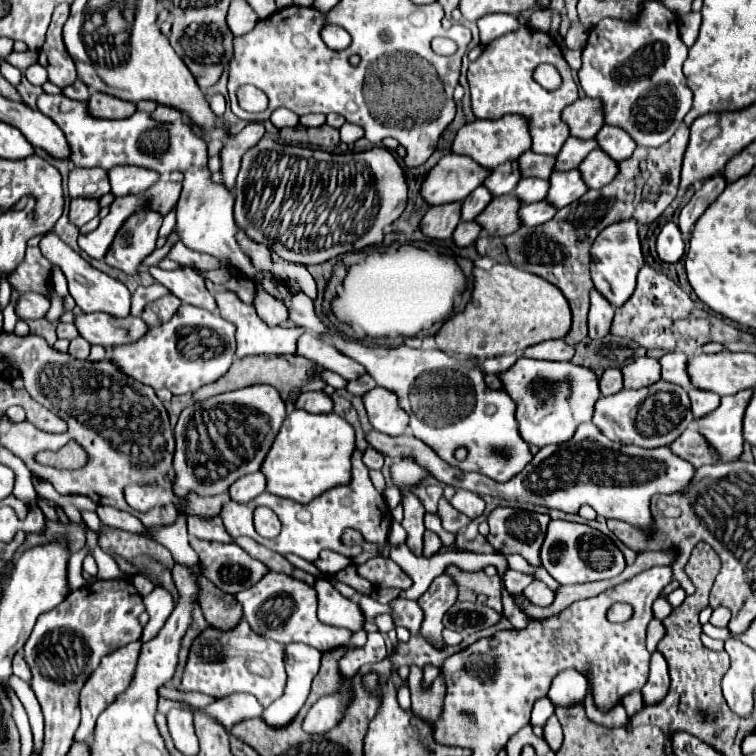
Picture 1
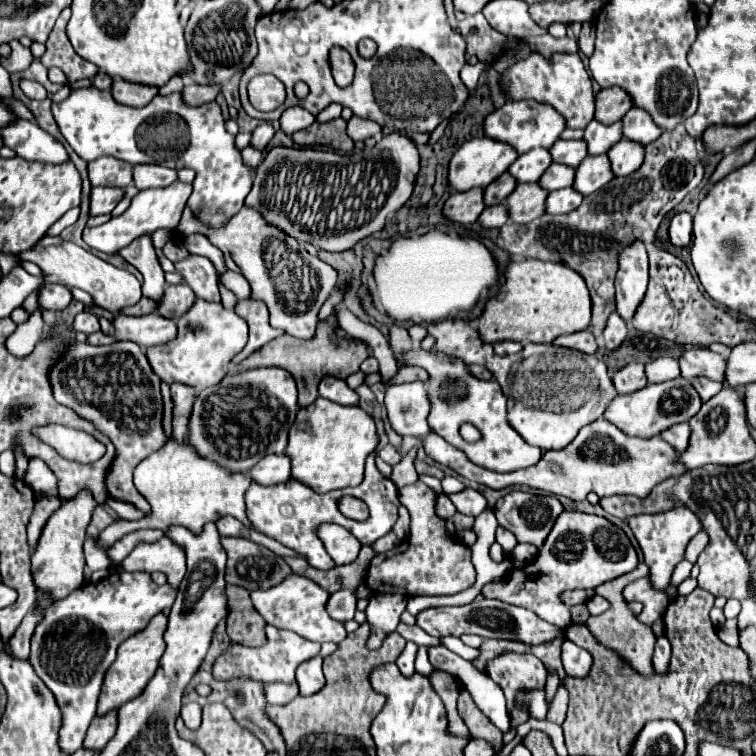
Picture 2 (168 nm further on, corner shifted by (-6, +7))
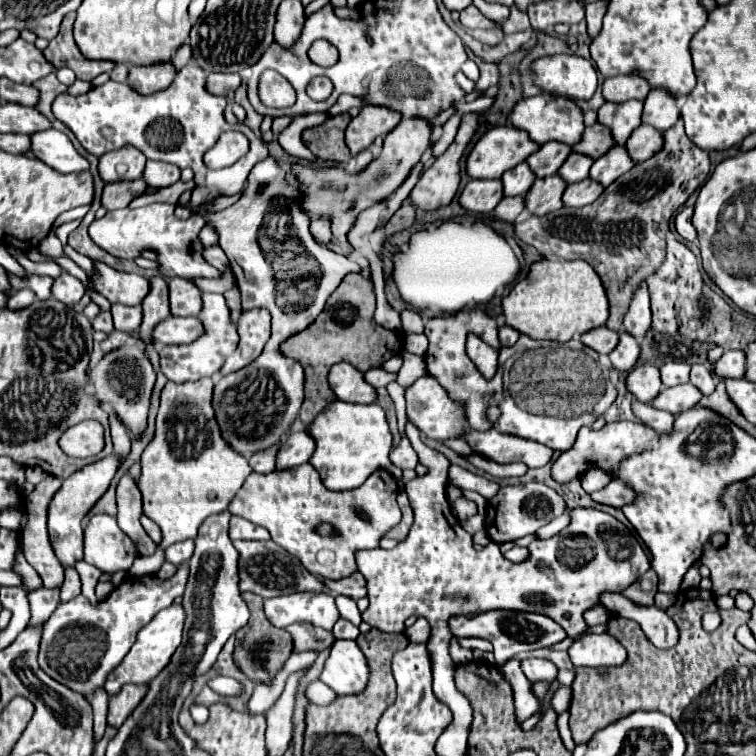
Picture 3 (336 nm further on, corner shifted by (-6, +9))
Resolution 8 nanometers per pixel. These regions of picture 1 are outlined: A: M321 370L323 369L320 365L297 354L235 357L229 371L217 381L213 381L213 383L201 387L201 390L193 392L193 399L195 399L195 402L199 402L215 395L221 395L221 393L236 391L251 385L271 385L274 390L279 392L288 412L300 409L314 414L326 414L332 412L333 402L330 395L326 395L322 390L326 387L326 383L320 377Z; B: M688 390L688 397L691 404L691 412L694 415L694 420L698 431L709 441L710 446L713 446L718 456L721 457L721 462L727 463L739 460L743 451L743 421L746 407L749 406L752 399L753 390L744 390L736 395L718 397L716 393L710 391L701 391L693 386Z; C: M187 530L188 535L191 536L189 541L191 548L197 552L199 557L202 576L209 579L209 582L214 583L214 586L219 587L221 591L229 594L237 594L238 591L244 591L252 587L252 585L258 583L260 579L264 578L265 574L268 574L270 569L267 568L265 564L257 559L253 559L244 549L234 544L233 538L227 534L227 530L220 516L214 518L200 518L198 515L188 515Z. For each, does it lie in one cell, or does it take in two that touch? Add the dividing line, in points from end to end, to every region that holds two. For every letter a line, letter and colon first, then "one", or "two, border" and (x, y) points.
A: two, border (321, 390), (310, 390), (300, 394), (294, 401), (294, 408)
B: two, border (720, 398), (719, 404), (713, 410), (695, 421)
C: two, border (191, 537), (212, 541), (233, 543)

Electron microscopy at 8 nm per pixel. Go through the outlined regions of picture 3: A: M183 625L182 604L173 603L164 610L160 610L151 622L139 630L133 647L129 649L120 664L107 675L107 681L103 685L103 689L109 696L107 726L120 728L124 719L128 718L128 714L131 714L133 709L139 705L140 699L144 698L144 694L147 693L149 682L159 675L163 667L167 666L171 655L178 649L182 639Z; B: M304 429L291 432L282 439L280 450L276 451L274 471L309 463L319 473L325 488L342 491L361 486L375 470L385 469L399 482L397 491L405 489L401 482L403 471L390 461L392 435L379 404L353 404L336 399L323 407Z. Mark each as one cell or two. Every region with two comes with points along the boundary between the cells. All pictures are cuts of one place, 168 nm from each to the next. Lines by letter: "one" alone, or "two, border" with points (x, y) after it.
A: two, border (147, 685), (125, 684), (113, 696), (109, 697)
B: two, border (304, 431), (310, 435), (314, 442), (314, 449), (307, 460), (308, 462)

